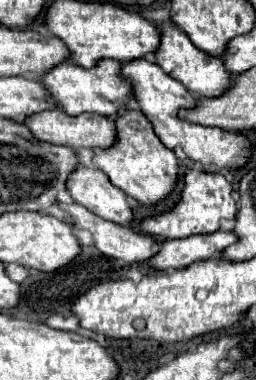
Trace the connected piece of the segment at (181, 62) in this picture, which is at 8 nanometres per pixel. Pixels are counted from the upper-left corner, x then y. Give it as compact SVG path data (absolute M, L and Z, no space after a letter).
M156 24L156 26L162 30L162 42L160 42L158 50L156 50L156 58L158 58L158 66L168 76L182 82L194 96L202 96L202 98L222 96L232 86L234 74L224 68L224 62L220 58L198 50L190 42L190 38L184 32L180 32L178 28L174 28L170 24Z

